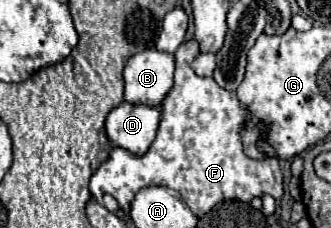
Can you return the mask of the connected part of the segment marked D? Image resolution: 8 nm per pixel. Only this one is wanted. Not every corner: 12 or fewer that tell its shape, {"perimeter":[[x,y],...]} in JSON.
{"perimeter":[[123,102],[109,112],[111,144],[133,154],[151,146],[161,104]]}

